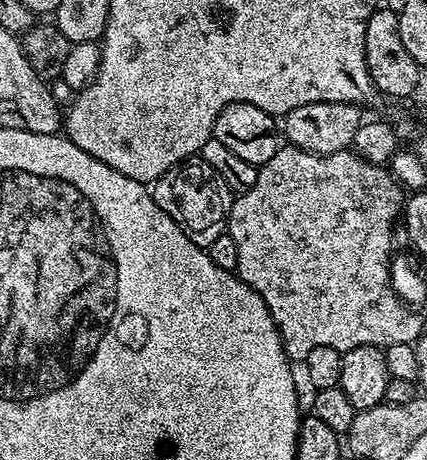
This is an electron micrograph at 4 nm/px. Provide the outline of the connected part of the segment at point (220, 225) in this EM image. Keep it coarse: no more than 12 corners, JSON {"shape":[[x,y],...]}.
{"shape":[[201,159],[153,182],[154,202],[208,247],[235,194]]}

